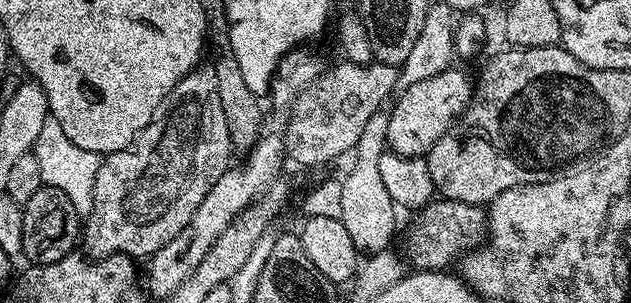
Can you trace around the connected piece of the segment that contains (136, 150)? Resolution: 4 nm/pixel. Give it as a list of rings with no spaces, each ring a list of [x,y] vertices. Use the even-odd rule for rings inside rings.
[[[203,70],[191,72],[185,78],[181,78],[181,82],[177,82],[177,86],[173,86],[173,90],[169,90],[169,94],[165,94],[163,101],[155,108],[151,121],[145,126],[145,130],[141,130],[141,134],[135,138],[131,147],[116,152],[108,152],[100,159],[97,182],[93,182],[93,206],[91,207],[91,213],[85,217],[85,227],[81,232],[82,243],[84,245],[87,243],[86,255],[91,258],[102,258],[116,254],[132,258],[140,258],[139,256],[150,258],[166,244],[178,241],[188,231],[195,213],[195,207],[202,202],[205,194],[209,194],[209,190],[213,190],[213,182],[217,182],[221,178],[221,174],[225,174],[228,168],[232,167],[233,160],[231,160],[231,156],[233,157],[233,149],[228,127],[225,124],[224,111],[221,110],[220,99],[215,92],[215,82],[209,78],[206,71],[205,73],[203,73]]]

